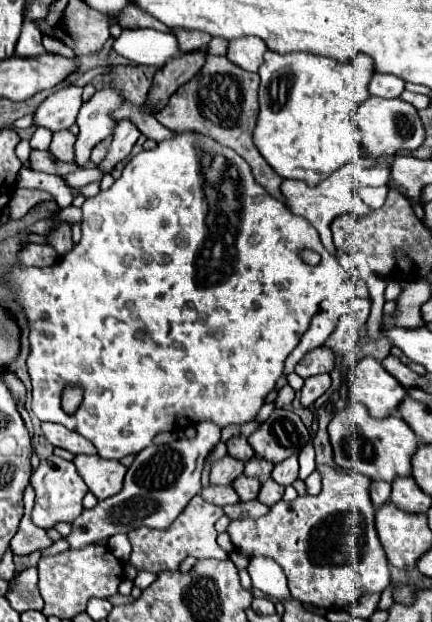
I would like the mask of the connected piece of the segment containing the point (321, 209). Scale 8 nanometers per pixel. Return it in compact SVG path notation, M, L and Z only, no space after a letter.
M338 169L336 173L332 173L328 179L316 183L316 185L310 185L308 183L302 183L298 179L286 179L282 183L282 193L286 197L286 203L290 207L290 211L294 215L302 215L304 219L310 221L310 225L320 233L320 239L322 239L322 245L326 247L328 252L335 256L336 248L333 244L332 233L330 230L330 223L342 215L342 213L354 213L354 215L370 215L374 209L368 207L366 203L362 203L356 195L356 179L344 179L344 169Z

